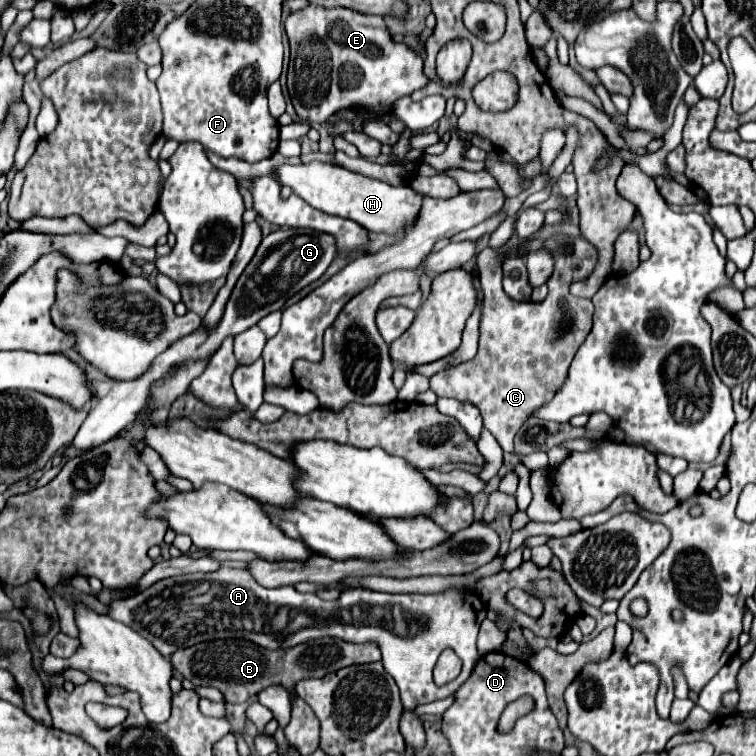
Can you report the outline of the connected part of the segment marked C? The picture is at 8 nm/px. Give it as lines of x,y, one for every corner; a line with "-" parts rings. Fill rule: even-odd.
553,234
543,248
555,256
555,270
547,280
549,294
543,302
515,302
505,296
502,287
502,260
497,252
485,248
477,256
481,288
485,294
479,352
473,360
449,366
431,376
431,390
439,398
455,398
479,408
485,428
497,438
503,452
513,454
513,438
527,416
549,402
567,378
571,360
593,324
591,302
573,298
569,284
585,278
595,262
597,250
583,236

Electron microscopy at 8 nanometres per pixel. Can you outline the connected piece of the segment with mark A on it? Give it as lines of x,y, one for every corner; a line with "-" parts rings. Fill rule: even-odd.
221,568
211,574
185,574
173,576
155,582
147,590
111,602
111,612
115,620
131,626
143,638
147,638
163,658
169,658
179,648
189,648
197,642
217,640
217,638
247,638
255,640
259,646
277,650
277,648
291,648
295,644
307,642
311,638
333,636
347,642
377,642
385,660
385,670
393,676
401,690
401,702
405,708
417,708
421,704
431,703
441,698
451,696
473,672
475,664
479,662
479,654
475,648
477,632
481,620
487,616
487,606
479,598
477,592
469,588
447,588
437,594
387,594
387,592
373,592
363,588
343,590
337,600
321,600
317,594
299,594
293,586
279,586
279,588
263,588
247,570
233,570
-
445,648
453,648
455,654
463,660
461,674
445,686
437,686
433,680
433,669
439,654

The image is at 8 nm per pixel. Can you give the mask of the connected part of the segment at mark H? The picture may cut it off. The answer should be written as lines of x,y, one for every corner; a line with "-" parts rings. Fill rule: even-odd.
309,162
299,166
281,164
275,170
275,174
281,186
289,186
293,194
303,198
313,208
327,212
331,216
349,218
373,232
391,232
391,234
401,232
405,230
407,224
415,220
421,208
421,194
417,194
411,186
391,186
387,182
367,178
337,164
327,164
327,162

